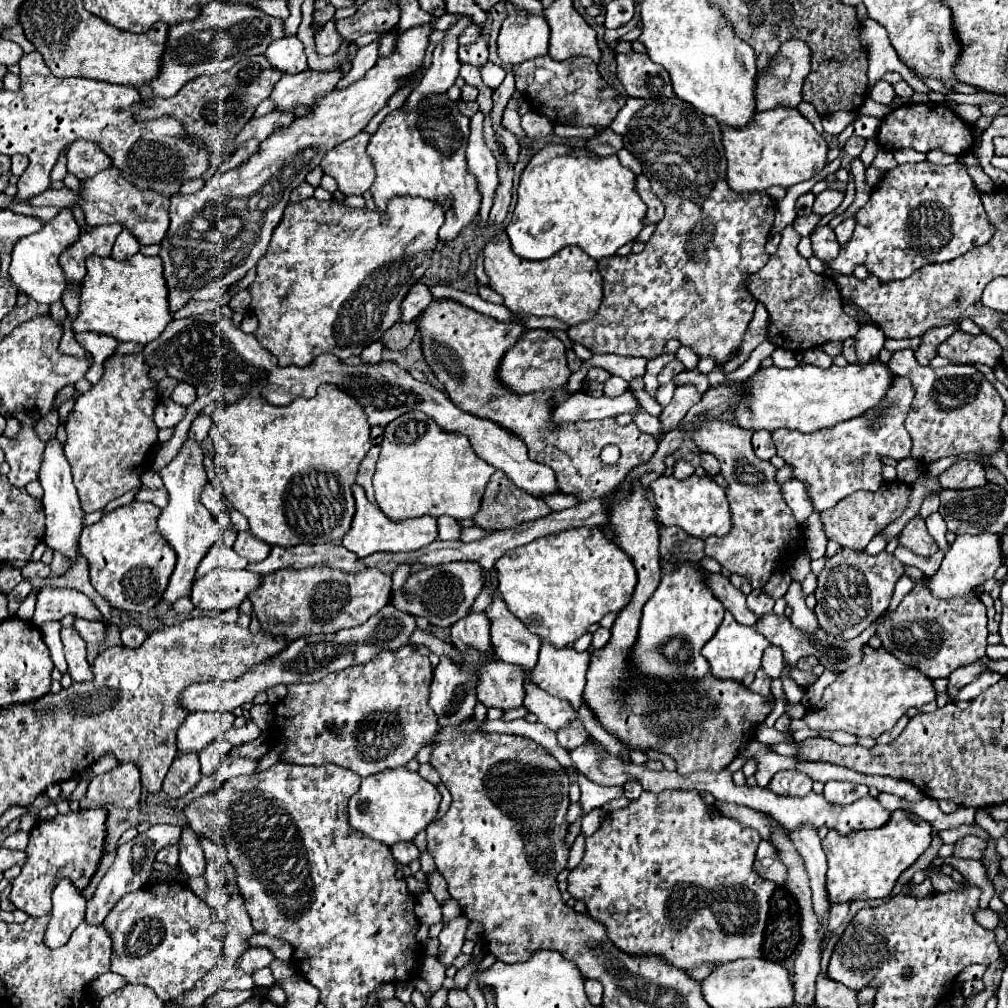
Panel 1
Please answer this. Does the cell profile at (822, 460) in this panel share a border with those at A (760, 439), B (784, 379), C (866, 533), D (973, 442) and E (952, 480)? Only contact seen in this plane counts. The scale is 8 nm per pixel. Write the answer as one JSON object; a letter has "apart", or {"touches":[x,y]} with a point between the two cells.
{"A":{"touches":[773,443]},"B":{"touches":[841,421]},"C":{"touches":[852,493]},"D":{"touches":[912,389]},"E":"apart"}

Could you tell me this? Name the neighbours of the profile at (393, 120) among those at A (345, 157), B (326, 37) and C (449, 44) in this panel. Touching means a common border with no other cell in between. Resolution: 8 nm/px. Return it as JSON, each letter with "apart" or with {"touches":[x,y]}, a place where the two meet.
{"A":{"touches":[371,162]},"B":"apart","C":{"touches":[421,99]}}

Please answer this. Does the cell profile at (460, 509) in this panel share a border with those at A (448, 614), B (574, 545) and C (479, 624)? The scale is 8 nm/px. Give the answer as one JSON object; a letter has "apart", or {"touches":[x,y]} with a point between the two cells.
{"A":"apart","B":"apart","C":"apart"}

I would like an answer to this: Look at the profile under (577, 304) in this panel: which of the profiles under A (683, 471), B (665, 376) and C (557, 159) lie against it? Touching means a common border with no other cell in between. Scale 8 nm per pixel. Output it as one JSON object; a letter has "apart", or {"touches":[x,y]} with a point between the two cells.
{"A":"apart","B":"apart","C":{"touches":[553,255]}}

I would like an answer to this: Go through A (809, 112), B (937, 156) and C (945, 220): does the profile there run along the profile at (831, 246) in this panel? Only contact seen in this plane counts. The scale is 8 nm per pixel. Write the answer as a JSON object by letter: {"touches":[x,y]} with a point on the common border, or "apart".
{"A":"apart","B":"apart","C":{"touches":[836,256]}}

